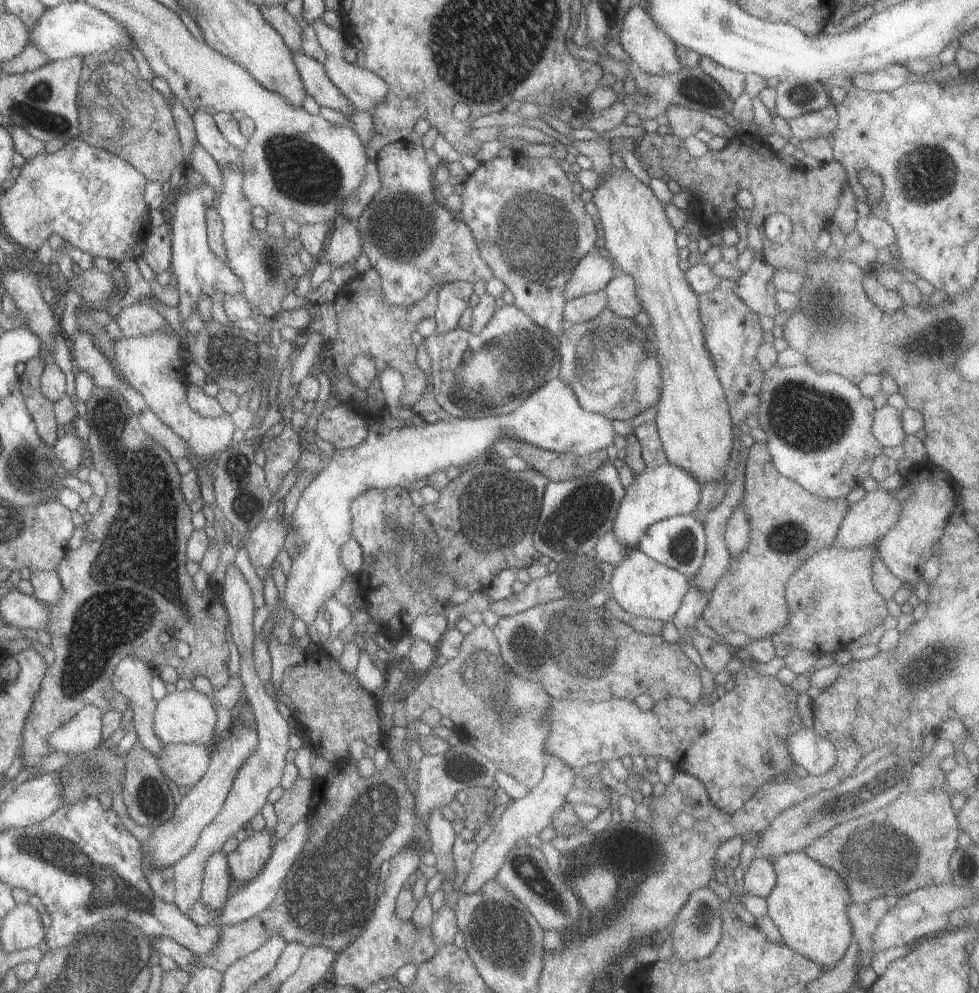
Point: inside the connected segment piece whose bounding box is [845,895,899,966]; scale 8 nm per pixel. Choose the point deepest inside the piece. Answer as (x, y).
(863, 918)

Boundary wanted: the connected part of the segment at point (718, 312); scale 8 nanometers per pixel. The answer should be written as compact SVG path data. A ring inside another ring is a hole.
M713 289L698 295L697 314L701 322L703 344L715 368L724 392L730 419L743 427L745 418L755 414L759 404L760 384L764 371L756 361L757 347L763 341L757 315L751 312L732 290Z

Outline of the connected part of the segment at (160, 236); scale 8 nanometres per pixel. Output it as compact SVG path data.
M162 223L157 227L149 227L144 238L142 258L145 264L151 268L155 274L170 270L171 246L169 226Z

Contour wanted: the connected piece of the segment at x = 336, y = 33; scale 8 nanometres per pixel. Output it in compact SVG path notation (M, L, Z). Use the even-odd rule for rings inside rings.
M320 18L313 20L310 26L314 30L321 50L325 52L325 60L322 62L322 66L331 84L347 98L348 102L350 102L357 111L371 112L371 110L375 108L375 104L379 104L379 102L385 98L385 94L387 94L387 84L372 72L360 69L354 64L347 63L345 59L343 59L342 48L347 44L347 39L340 30L335 30L334 28L325 26L325 24L321 24Z

